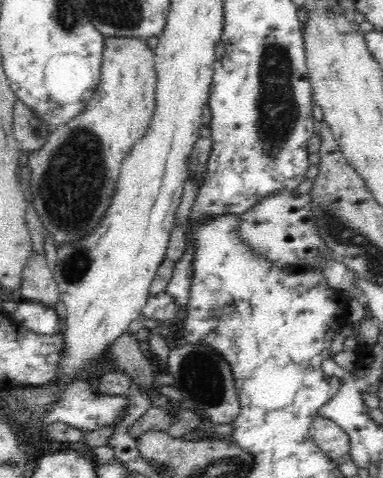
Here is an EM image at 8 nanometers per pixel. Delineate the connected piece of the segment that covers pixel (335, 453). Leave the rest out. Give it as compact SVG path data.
M318 416L310 428L312 440L318 448L334 461L349 452L349 437L333 421Z

